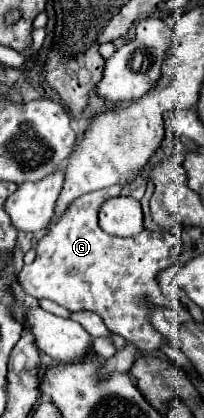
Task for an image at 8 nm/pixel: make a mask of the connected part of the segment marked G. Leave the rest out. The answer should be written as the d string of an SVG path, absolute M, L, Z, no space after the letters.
M102 188L80 196L64 216L52 224L36 246L36 260L20 270L20 286L34 298L48 298L72 312L96 312L110 332L126 338L142 352L154 352L164 346L164 338L148 324L144 300L166 304L158 286L158 272L176 263L182 241L170 232L142 230L138 236L122 238L106 234L98 228L96 208L110 196L118 196L122 188Z

